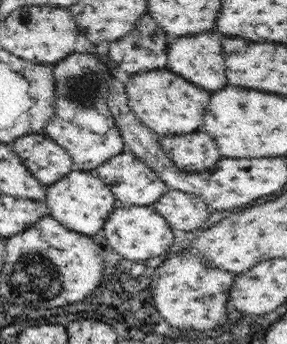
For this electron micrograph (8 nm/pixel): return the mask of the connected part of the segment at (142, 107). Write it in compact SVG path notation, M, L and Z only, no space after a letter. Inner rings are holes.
M168 69L142 71L142 73L132 75L126 83L126 95L128 95L128 105L134 111L134 115L142 123L146 123L146 127L150 127L158 137L196 131L202 125L206 105L210 101L210 93L206 89L192 85L190 81L174 75Z

